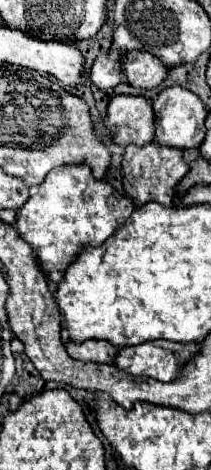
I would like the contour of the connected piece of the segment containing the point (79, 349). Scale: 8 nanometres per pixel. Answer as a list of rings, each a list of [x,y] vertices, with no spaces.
[[[90,339],[84,343],[66,341],[66,351],[68,351],[68,355],[72,355],[72,359],[78,359],[78,361],[108,363],[110,359],[114,361],[118,347],[112,347],[112,351],[110,351],[110,343],[104,343],[100,339]]]

